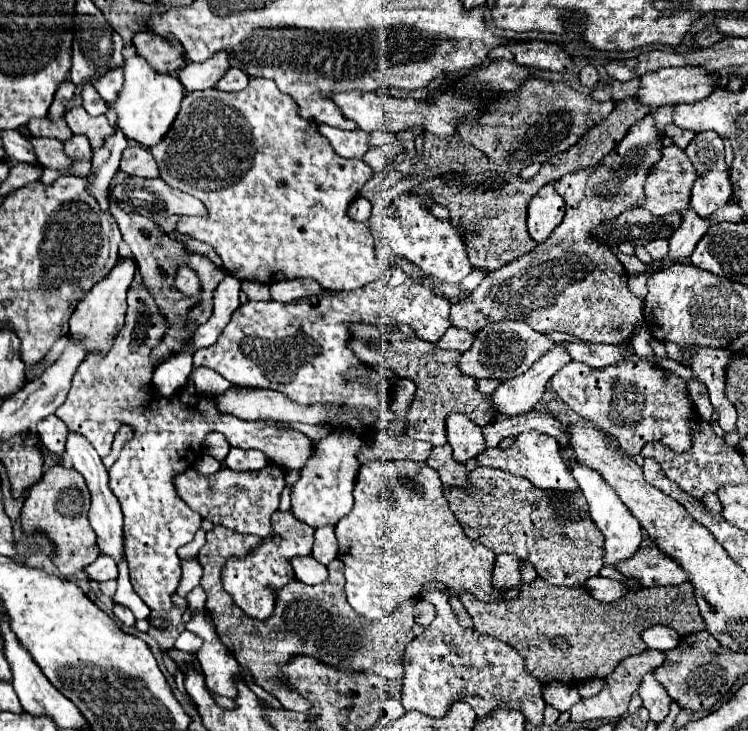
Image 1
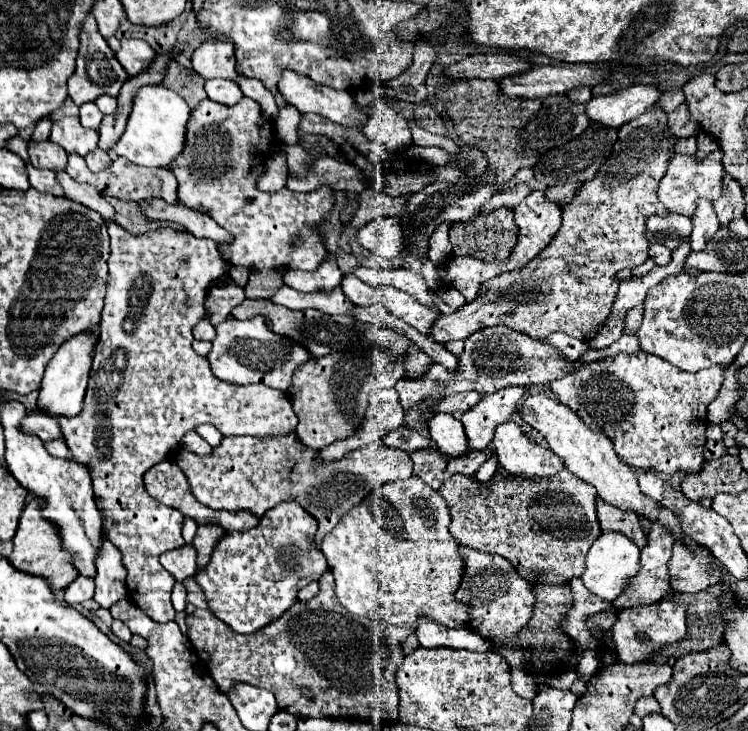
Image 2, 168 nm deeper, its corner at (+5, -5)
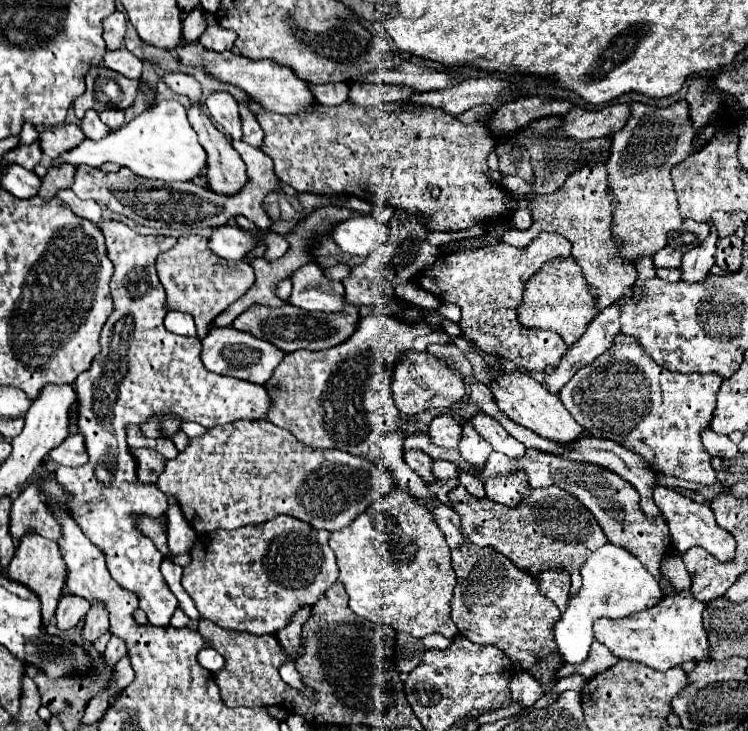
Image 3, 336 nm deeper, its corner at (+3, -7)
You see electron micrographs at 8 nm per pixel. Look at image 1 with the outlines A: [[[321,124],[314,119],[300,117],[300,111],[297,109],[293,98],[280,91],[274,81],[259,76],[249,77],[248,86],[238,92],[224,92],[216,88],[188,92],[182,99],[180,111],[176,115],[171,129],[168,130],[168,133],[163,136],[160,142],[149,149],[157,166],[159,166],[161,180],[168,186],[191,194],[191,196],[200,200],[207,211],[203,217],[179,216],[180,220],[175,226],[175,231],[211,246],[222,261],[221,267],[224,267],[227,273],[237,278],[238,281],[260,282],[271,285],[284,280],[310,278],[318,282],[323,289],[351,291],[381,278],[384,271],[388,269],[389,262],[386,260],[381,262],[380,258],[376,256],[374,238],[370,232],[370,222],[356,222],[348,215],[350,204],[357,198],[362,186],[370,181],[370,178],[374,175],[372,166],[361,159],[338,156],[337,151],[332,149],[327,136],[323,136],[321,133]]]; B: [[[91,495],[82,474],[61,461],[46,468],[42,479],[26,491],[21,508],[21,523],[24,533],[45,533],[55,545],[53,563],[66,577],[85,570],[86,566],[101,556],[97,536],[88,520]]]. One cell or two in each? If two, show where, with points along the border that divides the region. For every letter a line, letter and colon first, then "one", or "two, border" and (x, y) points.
A: one
B: one

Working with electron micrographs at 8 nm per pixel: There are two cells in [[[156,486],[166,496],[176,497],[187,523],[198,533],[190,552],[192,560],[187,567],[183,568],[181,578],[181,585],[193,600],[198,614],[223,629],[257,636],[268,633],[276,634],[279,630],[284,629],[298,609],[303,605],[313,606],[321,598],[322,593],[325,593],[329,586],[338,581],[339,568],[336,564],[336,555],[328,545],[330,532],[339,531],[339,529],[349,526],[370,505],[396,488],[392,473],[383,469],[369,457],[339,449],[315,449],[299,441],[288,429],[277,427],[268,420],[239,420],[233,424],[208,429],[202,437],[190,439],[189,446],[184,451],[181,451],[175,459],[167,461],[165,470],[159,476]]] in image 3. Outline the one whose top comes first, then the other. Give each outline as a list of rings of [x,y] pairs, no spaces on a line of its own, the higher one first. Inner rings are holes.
[[[239,420],[190,439],[184,451],[167,461],[156,486],[166,496],[176,497],[187,523],[198,534],[265,523],[277,515],[305,521],[316,530],[339,531],[396,488],[392,473],[369,457],[339,449],[315,449],[268,420]]]
[[[277,515],[270,521],[255,525],[245,525],[232,530],[218,530],[213,532],[207,532],[205,534],[198,534],[195,544],[191,549],[190,563],[187,567],[183,568],[183,575],[181,578],[181,585],[187,595],[193,600],[193,604],[197,608],[198,614],[205,620],[212,621],[212,623],[219,625],[223,629],[235,630],[244,633],[250,633],[250,635],[266,635],[268,633],[276,634],[279,630],[284,629],[286,625],[291,621],[292,616],[303,605],[313,606],[322,593],[325,593],[326,589],[338,581],[339,568],[336,564],[336,555],[328,545],[328,539],[330,532],[325,530],[316,530],[313,526],[300,521],[297,518],[290,518],[286,515]]]

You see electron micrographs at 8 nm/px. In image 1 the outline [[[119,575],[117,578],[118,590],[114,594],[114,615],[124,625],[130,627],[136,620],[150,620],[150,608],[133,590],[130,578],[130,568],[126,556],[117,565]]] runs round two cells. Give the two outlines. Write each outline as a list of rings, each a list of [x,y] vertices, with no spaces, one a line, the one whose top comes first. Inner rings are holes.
[[[123,555],[123,559],[119,561],[117,565],[119,575],[117,578],[118,590],[114,594],[115,603],[123,604],[132,611],[136,620],[150,620],[150,608],[146,606],[146,603],[140,596],[133,590],[133,586],[130,578],[130,568],[126,556]]]
[[[115,603],[113,607],[113,613],[119,621],[128,627],[134,625],[134,622],[136,622],[136,617],[134,617],[134,614],[132,614],[132,611],[130,611],[127,606],[123,606],[123,604],[120,603]]]

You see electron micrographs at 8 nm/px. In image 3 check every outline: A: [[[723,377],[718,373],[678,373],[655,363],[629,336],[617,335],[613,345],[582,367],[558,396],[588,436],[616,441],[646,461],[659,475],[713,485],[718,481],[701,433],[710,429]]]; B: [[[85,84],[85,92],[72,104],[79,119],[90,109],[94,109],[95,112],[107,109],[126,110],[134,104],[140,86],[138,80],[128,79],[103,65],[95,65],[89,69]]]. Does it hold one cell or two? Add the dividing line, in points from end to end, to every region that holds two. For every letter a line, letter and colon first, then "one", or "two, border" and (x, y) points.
A: one
B: one

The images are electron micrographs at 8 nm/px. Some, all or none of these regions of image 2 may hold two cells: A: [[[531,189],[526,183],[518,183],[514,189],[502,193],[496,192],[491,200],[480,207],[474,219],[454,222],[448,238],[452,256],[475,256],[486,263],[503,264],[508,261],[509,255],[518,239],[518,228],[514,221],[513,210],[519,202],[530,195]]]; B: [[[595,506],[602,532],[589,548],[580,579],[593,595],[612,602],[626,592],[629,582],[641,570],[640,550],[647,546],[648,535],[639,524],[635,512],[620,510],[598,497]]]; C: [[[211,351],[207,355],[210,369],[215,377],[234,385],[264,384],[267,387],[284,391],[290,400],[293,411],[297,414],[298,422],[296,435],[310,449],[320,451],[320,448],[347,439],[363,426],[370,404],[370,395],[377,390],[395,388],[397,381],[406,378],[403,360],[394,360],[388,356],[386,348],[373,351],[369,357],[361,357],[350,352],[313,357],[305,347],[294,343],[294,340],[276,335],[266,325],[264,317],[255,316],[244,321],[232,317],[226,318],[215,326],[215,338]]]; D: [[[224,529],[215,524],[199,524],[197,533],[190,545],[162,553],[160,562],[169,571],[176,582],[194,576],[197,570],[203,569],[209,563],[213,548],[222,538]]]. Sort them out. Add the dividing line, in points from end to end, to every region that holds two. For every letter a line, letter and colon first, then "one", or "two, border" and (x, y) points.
A: two, border (511, 210), (507, 206), (501, 206), (490, 212), (477, 215)
B: two, border (602, 532), (621, 532), (640, 549)
C: two, border (312, 356), (293, 372), (290, 387), (286, 392)
D: two, border (192, 543), (197, 553), (196, 565), (198, 569)

